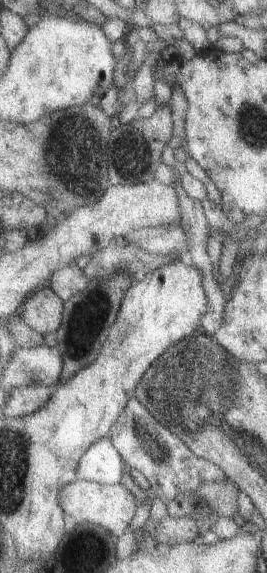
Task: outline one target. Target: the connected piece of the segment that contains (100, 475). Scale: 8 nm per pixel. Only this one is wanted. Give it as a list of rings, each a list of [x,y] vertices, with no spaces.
[[[109,436],[95,442],[89,448],[78,467],[78,478],[86,481],[95,481],[105,485],[114,485],[121,482],[127,473],[127,463],[124,456],[113,446]]]

